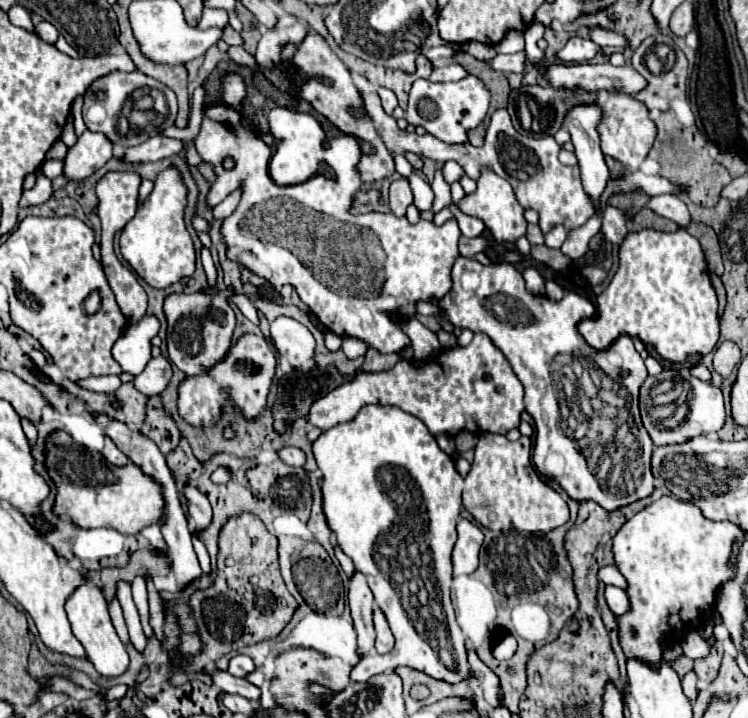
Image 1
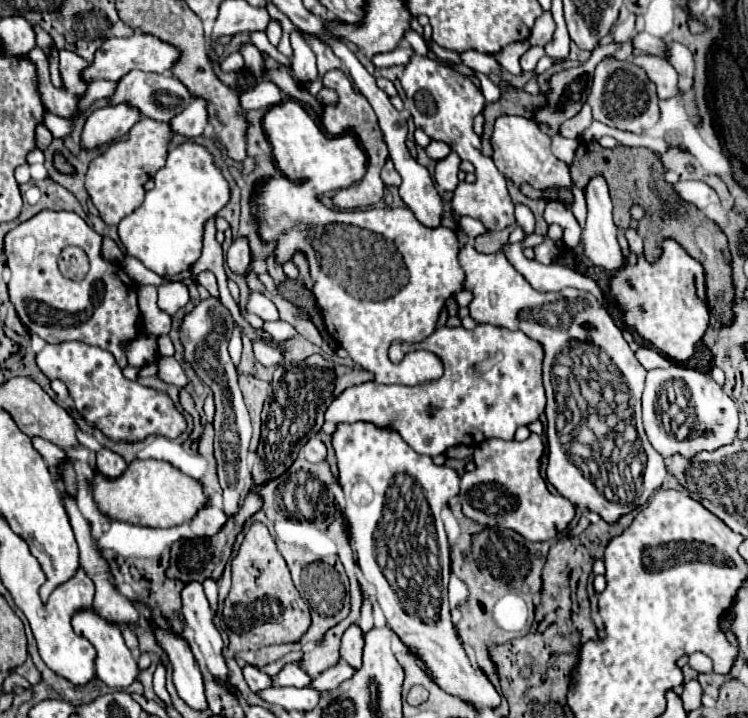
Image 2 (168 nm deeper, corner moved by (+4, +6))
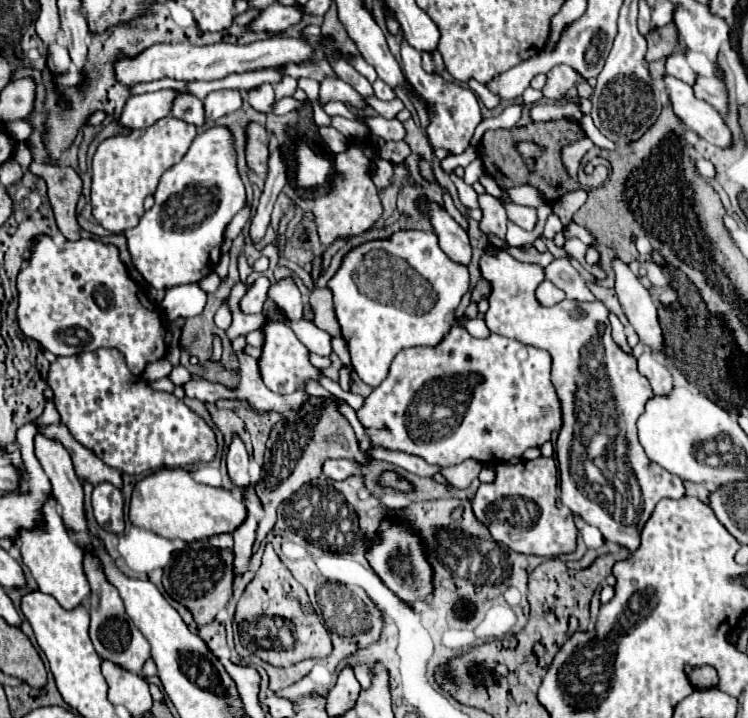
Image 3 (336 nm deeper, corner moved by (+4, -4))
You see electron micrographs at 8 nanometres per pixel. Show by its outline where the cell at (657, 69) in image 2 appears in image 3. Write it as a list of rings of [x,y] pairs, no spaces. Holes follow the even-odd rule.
[[[666,76],[666,86],[670,88],[670,102],[674,112],[690,130],[714,146],[732,146],[732,132],[726,126],[722,114],[712,104],[696,98],[692,86],[680,82],[674,76]]]

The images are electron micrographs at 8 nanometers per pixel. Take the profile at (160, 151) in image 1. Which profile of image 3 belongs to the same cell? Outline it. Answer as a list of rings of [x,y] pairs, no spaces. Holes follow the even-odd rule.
[[[218,90],[210,92],[204,102],[206,102],[206,116],[216,122],[218,118],[238,110],[242,106],[242,100],[248,96],[250,90]]]

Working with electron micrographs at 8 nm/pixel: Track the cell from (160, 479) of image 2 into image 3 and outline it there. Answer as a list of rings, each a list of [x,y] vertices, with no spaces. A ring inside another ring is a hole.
[[[184,468],[160,470],[140,480],[130,502],[130,522],[168,540],[180,538],[194,542],[216,534],[232,534],[246,520],[246,516],[248,510],[244,500],[236,498],[230,490],[196,482]]]

